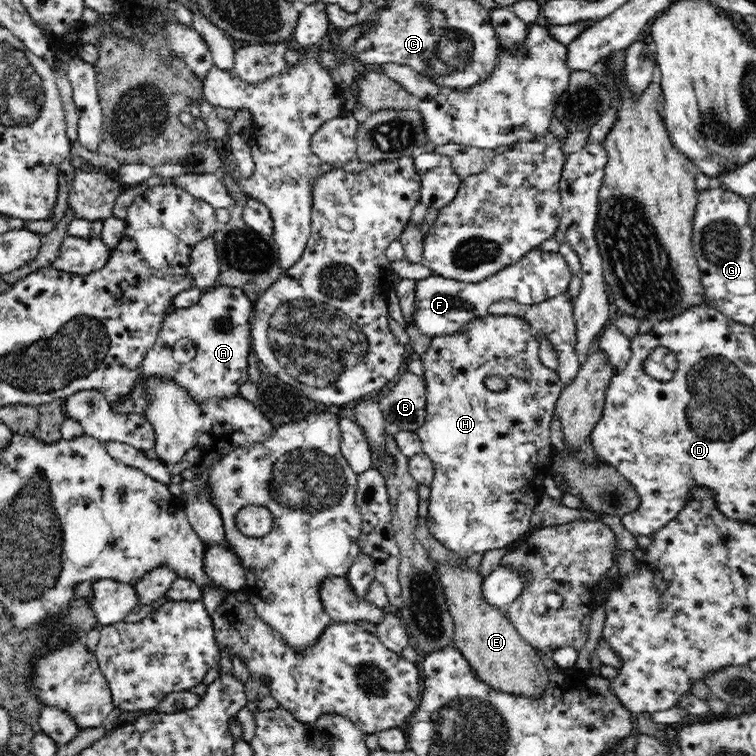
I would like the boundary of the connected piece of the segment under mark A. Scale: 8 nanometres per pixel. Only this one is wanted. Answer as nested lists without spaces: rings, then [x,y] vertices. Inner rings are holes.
[[[216,284],[205,290],[195,306],[173,309],[162,321],[156,344],[145,354],[136,390],[120,406],[111,406],[113,411],[143,415],[145,394],[143,394],[142,379],[146,377],[172,378],[198,401],[234,395],[249,378],[248,353],[253,347],[250,324],[252,312],[253,303],[242,289],[222,284]],[[182,338],[190,338],[196,344],[194,358],[190,358],[188,362],[178,362],[178,358],[174,356],[180,352],[190,356],[188,346],[178,344]]]

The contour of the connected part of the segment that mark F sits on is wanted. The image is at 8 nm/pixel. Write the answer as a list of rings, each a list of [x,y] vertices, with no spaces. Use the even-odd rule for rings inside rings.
[[[541,248],[522,256],[522,260],[489,276],[480,283],[467,283],[444,276],[430,275],[417,280],[415,284],[415,309],[413,324],[422,334],[431,339],[444,333],[454,333],[465,322],[478,315],[490,313],[492,304],[501,301],[516,301],[522,305],[538,305],[542,302],[563,296],[567,293],[568,283],[573,273],[567,261],[559,252],[544,252]]]

